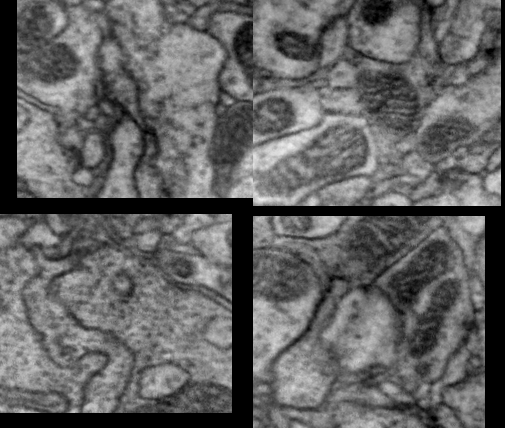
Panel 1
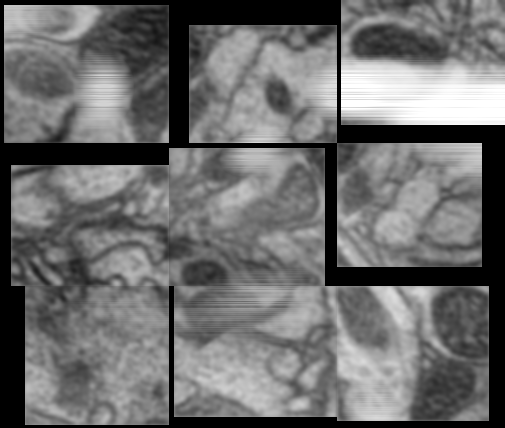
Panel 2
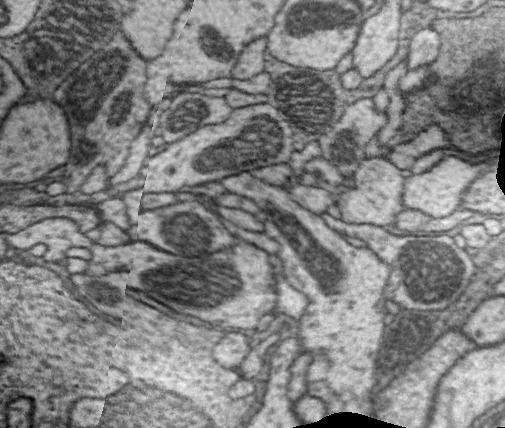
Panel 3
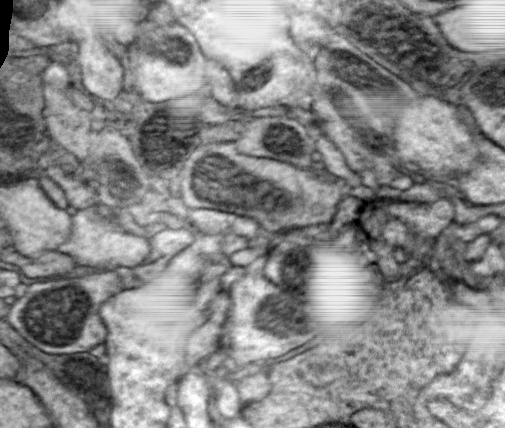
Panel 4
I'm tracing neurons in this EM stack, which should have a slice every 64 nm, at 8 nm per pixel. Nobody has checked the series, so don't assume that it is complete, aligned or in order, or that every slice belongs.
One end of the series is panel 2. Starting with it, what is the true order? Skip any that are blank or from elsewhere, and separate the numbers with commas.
2, 3, 4, 1

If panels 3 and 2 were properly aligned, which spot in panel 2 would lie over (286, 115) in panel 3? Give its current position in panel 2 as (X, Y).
(318, 168)

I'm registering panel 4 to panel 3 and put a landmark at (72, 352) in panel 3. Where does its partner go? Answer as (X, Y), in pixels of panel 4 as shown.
(385, 368)

